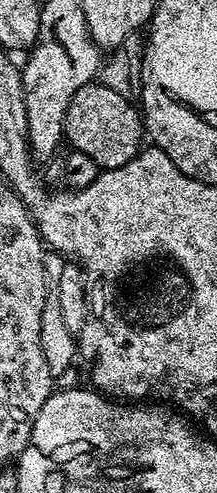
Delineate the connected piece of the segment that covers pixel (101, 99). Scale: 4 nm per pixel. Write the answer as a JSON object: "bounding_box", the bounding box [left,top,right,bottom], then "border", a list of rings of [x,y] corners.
{"bounding_box":[64,81,146,171],"border":[[[93,81],[74,93],[70,109],[66,109],[64,137],[71,150],[94,157],[100,168],[109,171],[126,165],[126,161],[142,150],[146,132],[141,112],[133,100],[122,97],[122,93],[114,93],[114,89],[106,89],[104,83]]]}

